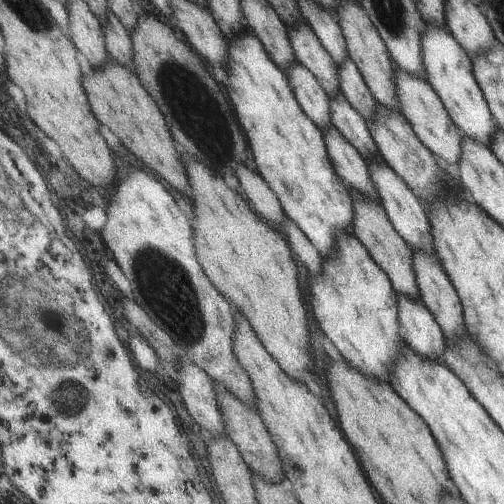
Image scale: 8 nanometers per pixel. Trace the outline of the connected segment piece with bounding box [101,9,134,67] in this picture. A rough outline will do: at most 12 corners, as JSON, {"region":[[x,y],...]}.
{"region":[[108,9],[103,37],[110,58],[132,67],[129,30]]}

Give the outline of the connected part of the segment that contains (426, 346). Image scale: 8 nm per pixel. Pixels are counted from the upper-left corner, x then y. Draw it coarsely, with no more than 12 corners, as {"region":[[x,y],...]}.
{"region":[[397,294],[399,333],[415,353],[441,360],[445,336],[421,299]]}

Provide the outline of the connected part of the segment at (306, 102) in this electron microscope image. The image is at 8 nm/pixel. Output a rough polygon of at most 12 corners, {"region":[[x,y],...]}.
{"region":[[298,61],[286,70],[296,102],[322,130],[329,127],[329,96]]}

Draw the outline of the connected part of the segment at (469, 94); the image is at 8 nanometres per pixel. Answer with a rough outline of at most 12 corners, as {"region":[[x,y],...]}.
{"region":[[426,24],[425,79],[460,133],[489,146],[496,122],[473,62]]}

